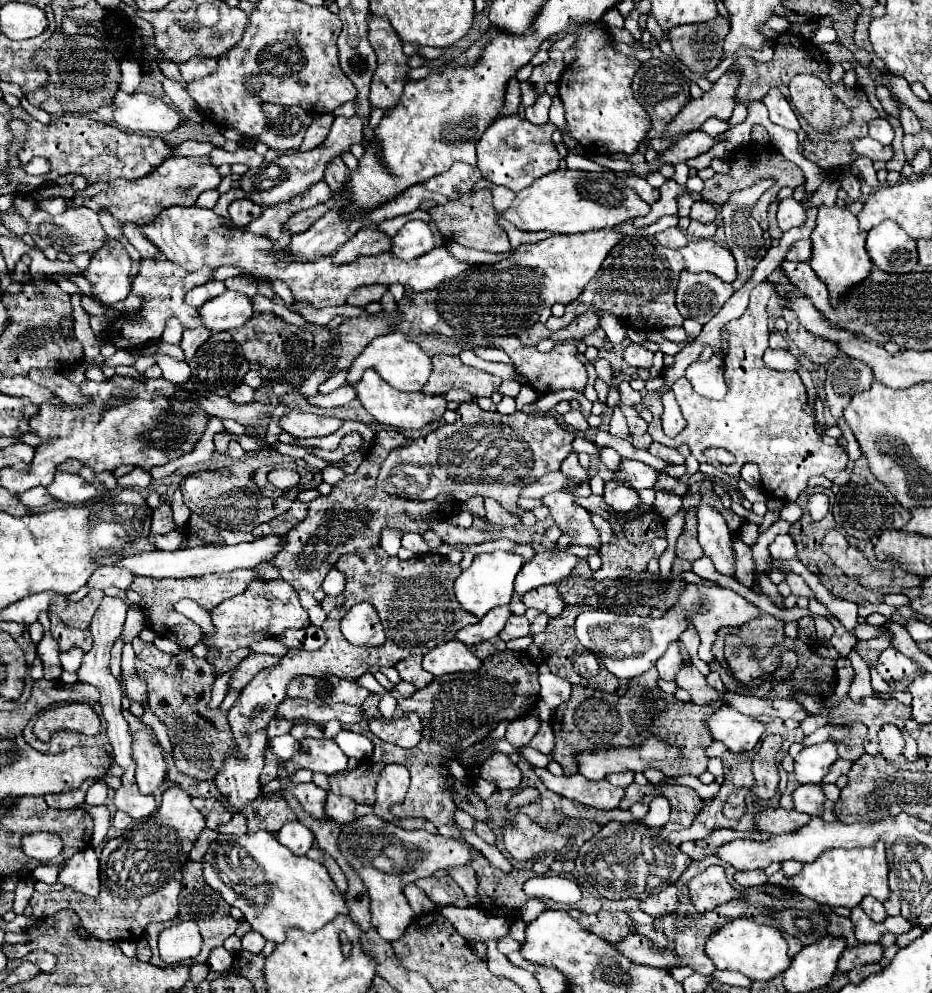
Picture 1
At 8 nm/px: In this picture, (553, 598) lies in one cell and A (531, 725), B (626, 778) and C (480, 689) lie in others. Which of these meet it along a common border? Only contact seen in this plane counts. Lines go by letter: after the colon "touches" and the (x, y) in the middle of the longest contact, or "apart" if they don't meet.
A: apart
B: apart
C: apart

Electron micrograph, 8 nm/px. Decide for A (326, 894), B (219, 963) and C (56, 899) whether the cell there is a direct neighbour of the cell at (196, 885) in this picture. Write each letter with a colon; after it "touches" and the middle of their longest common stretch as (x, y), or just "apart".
A: touches (208, 884)
B: touches (211, 951)
C: touches (182, 868)

